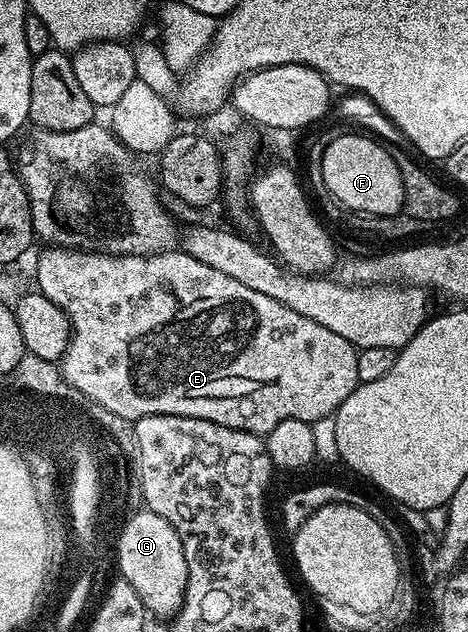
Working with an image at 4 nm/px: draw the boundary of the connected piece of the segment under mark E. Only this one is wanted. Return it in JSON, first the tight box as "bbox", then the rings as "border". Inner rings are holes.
{"bbox":[35,245,360,437],"border":[[[51,245],[47,247],[48,251],[40,253],[35,263],[35,279],[39,282],[39,294],[49,297],[49,301],[61,308],[71,322],[71,342],[67,344],[67,352],[61,360],[63,379],[74,389],[79,389],[85,397],[119,417],[132,421],[150,415],[193,417],[265,437],[277,429],[281,421],[296,419],[314,425],[326,420],[339,410],[345,397],[349,397],[349,393],[353,393],[360,384],[357,377],[359,351],[352,343],[345,341],[345,337],[337,337],[333,329],[325,329],[325,325],[309,321],[309,317],[303,317],[289,305],[281,305],[281,301],[273,301],[273,297],[265,297],[265,293],[256,293],[241,285],[241,281],[233,281],[233,277],[225,277],[225,273],[205,265],[205,261],[197,261],[197,257],[188,255],[182,249],[162,251],[156,255],[106,255],[103,251],[70,251],[61,246],[65,245]]]}

